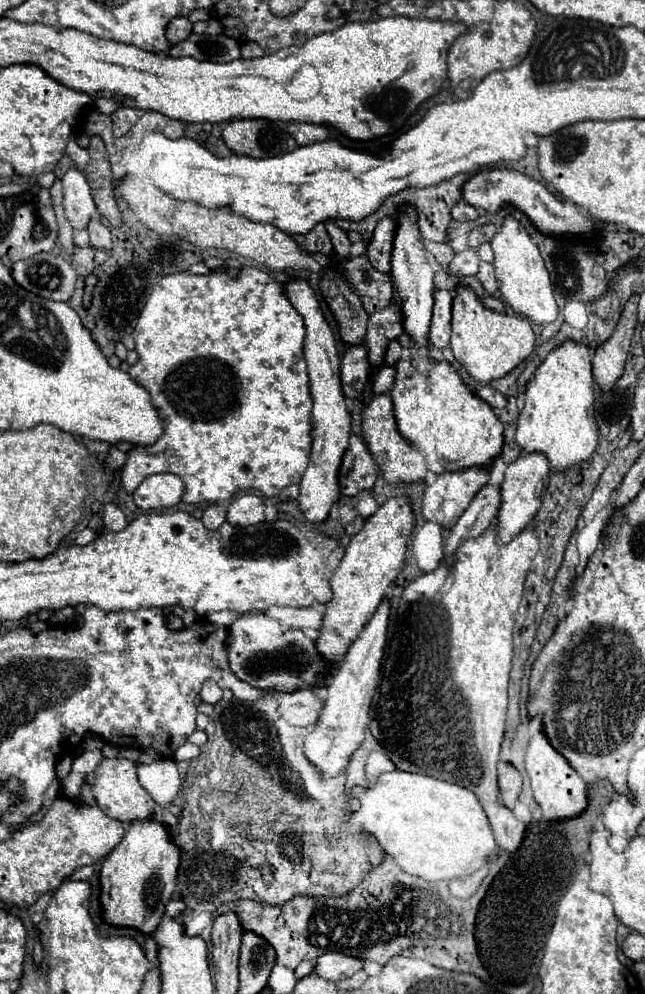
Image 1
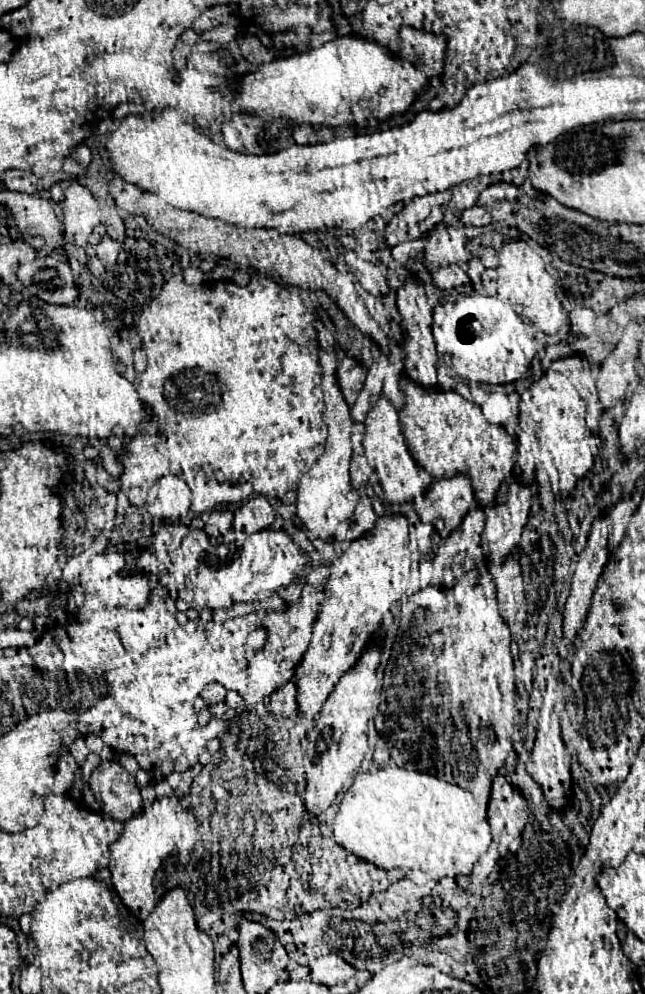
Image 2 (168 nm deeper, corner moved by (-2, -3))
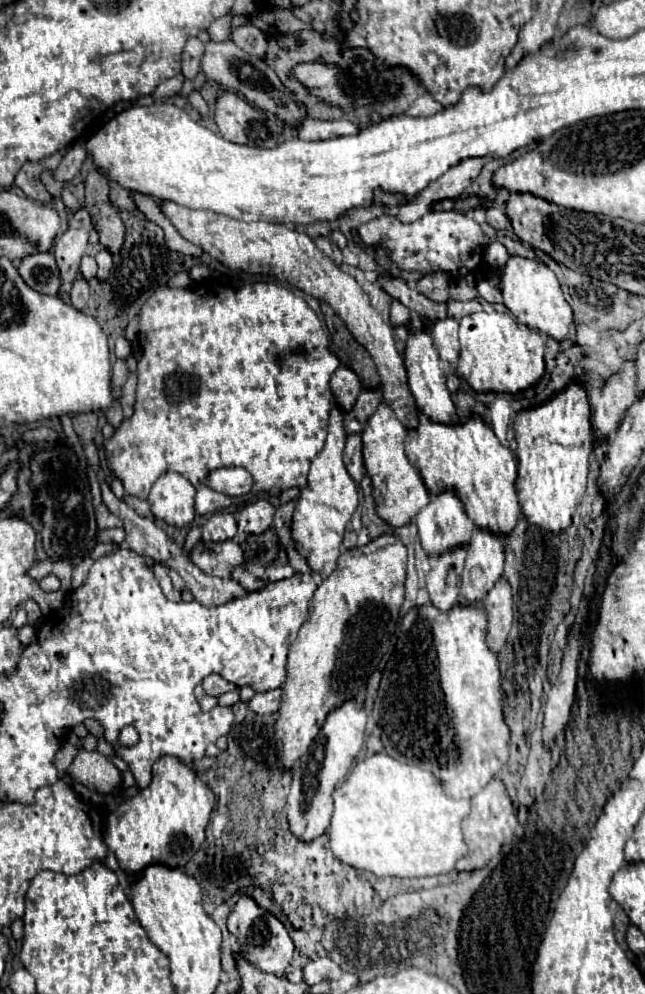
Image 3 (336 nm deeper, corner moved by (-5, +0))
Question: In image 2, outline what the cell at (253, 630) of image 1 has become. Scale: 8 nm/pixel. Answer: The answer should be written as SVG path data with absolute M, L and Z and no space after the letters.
M254 629L254 633L250 633L250 637L246 639L246 657L252 657L262 645L264 645L264 631L262 629Z

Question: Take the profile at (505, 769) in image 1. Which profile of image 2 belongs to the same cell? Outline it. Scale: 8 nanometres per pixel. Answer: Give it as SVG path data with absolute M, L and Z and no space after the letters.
M496 773L492 777L488 805L492 819L486 819L486 823L492 829L492 849L496 849L498 845L508 845L520 835L526 823L528 803L502 773Z

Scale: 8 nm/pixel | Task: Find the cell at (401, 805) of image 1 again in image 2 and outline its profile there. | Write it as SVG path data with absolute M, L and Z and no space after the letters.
M386 763L354 777L352 785L342 793L338 803L338 811L332 821L332 833L334 841L342 849L378 869L420 869L432 879L440 879L446 875L454 877L458 873L470 873L478 857L488 849L490 827L486 825L484 815L486 809L480 807L474 797L456 783Z

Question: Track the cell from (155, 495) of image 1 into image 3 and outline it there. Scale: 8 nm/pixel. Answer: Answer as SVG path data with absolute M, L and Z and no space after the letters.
M169 472L153 484L147 500L155 518L161 518L171 526L183 528L195 518L195 492L195 486L187 478L177 472Z

